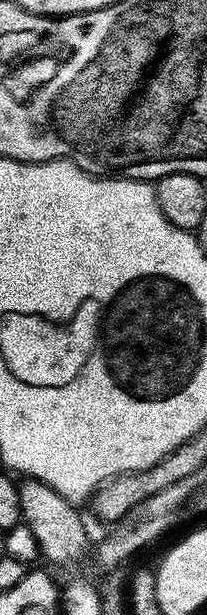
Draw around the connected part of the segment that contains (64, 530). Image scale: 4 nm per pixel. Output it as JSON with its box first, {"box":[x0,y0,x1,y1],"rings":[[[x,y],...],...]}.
{"box":[18,479,87,569],"rings":[[[23,479],[18,482],[21,495],[22,524],[33,531],[35,544],[41,557],[51,565],[60,565],[71,569],[87,553],[87,529],[83,526],[83,517],[76,506],[53,491],[44,481]]]}

